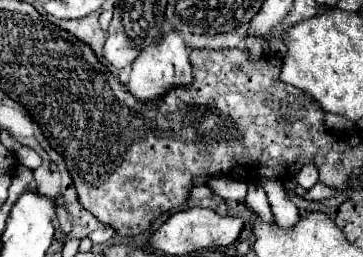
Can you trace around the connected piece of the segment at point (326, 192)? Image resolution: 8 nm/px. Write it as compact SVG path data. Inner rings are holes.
M318 182L304 195L302 195L302 197L308 200L320 201L324 198L338 196L338 194L342 194L341 190L327 187L324 184Z

